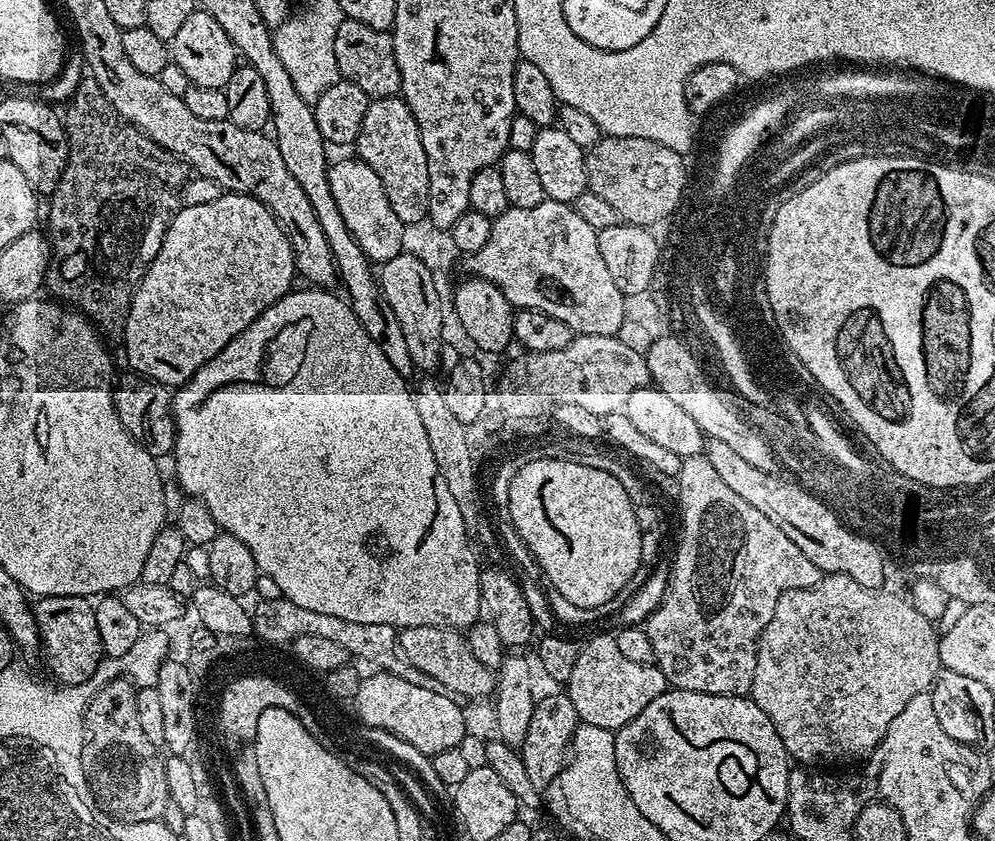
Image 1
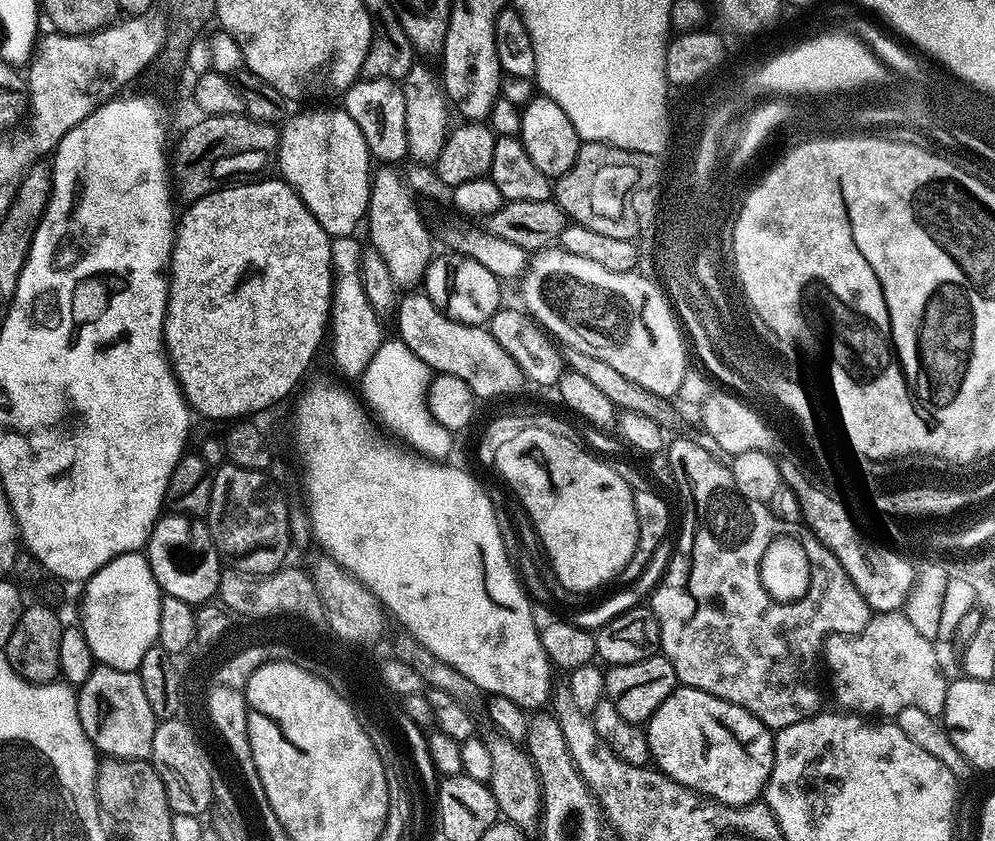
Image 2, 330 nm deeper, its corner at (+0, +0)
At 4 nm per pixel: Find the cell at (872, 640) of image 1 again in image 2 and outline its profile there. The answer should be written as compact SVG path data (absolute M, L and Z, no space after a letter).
M903 611L898 612L878 612L873 615L872 619L868 621L868 625L855 634L832 634L825 640L822 647L822 660L823 663L828 663L828 672L832 675L832 692L836 695L836 700L841 709L848 714L859 714L864 718L872 718L877 712L877 717L892 718L895 717L897 712L906 710L906 706L918 706L918 710L926 710L926 714L930 714L933 718L939 717L944 711L946 706L946 694L948 693L949 681L944 680L944 672L940 669L940 660L936 657L937 645L933 641L922 638L922 634L918 634L918 629L912 625L910 618L904 616Z

